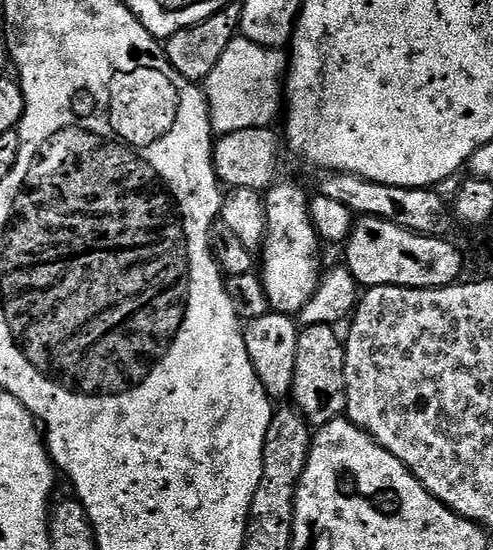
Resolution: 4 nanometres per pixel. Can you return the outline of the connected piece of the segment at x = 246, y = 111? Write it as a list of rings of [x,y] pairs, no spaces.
[[[242,38],[229,42],[225,54],[221,54],[217,66],[213,66],[213,74],[209,74],[205,82],[212,133],[220,137],[237,130],[274,125],[278,116],[280,119],[281,105],[285,100],[285,73],[288,67],[288,57],[282,51],[268,50],[257,46],[257,42]]]

